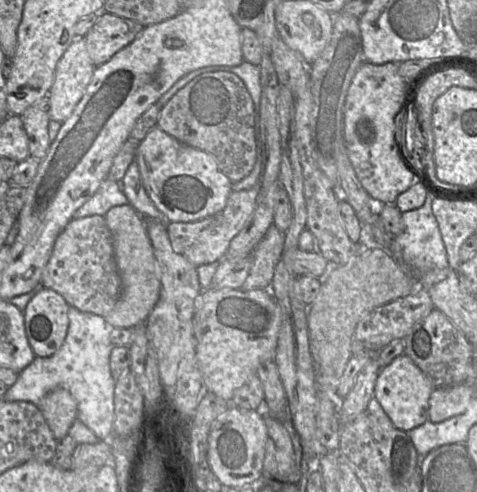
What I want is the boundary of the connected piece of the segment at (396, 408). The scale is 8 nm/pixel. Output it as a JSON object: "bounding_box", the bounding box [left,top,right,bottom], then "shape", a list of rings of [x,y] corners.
{"bounding_box":[374,354,433,432],"shape":[[[401,354],[381,368],[374,387],[374,397],[392,424],[397,429],[407,432],[428,421],[429,397],[432,390],[433,386],[421,369],[409,356]]]}

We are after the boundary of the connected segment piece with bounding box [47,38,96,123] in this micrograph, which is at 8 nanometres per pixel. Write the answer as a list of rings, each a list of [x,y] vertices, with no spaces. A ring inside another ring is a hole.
[[[76,38],[56,65],[53,84],[47,95],[50,120],[62,123],[72,114],[95,68],[85,38]]]

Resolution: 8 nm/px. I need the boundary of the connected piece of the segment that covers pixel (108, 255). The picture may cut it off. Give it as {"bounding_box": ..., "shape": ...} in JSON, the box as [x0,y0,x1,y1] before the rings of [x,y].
{"bounding_box":[41,215,121,316],"shape":[[[91,215],[71,219],[55,240],[51,256],[42,276],[41,286],[59,293],[82,312],[102,316],[109,314],[121,294],[111,232],[104,216]]]}

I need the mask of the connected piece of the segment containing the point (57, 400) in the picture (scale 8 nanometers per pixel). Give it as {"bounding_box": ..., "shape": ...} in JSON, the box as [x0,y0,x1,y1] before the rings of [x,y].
{"bounding_box":[37,387,77,440],"shape":[[[61,387],[48,392],[37,404],[56,440],[68,434],[77,418],[77,402],[71,393]]]}

